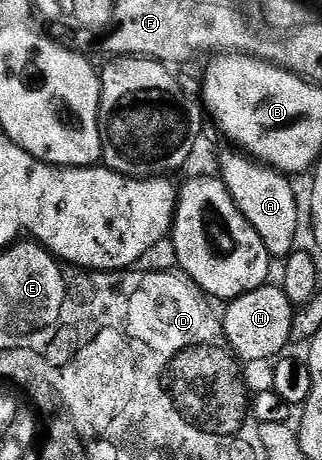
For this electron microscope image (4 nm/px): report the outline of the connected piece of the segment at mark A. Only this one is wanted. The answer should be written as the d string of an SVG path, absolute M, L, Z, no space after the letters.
M230 150L222 156L222 172L220 178L226 189L232 194L236 206L248 218L248 222L260 234L266 243L271 257L285 258L295 251L298 240L298 196L283 173L277 168L269 167L249 156L241 150Z

